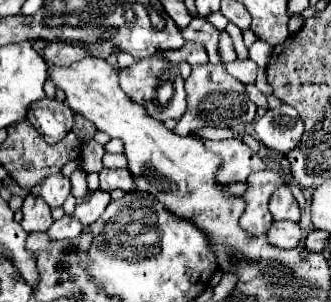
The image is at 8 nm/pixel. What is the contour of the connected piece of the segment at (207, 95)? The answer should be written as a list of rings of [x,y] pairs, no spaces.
[[[203,64],[193,68],[191,76],[185,80],[185,90],[187,90],[187,110],[175,126],[175,132],[179,136],[191,134],[193,130],[203,126],[231,128],[255,120],[257,106],[249,100],[245,86],[237,78],[229,76],[223,64]]]

